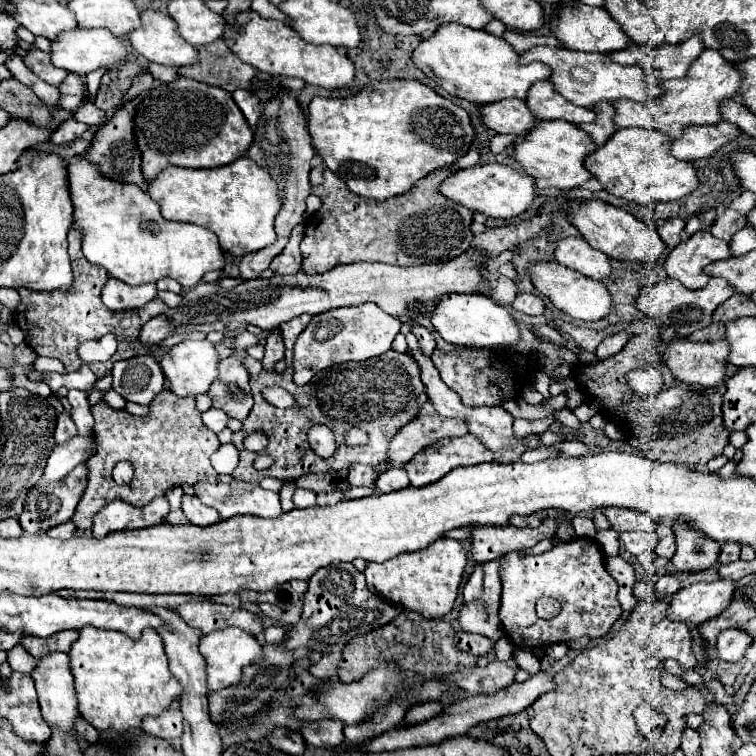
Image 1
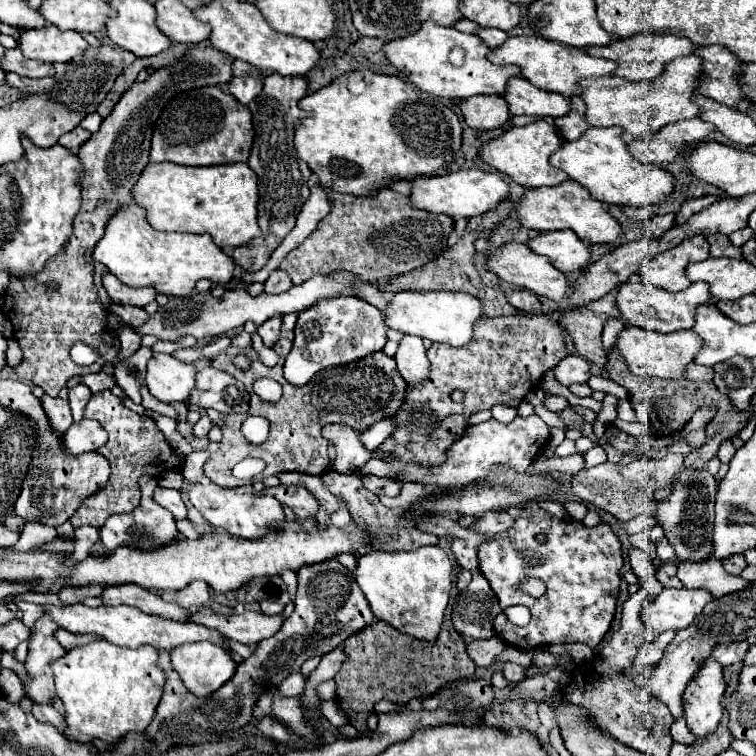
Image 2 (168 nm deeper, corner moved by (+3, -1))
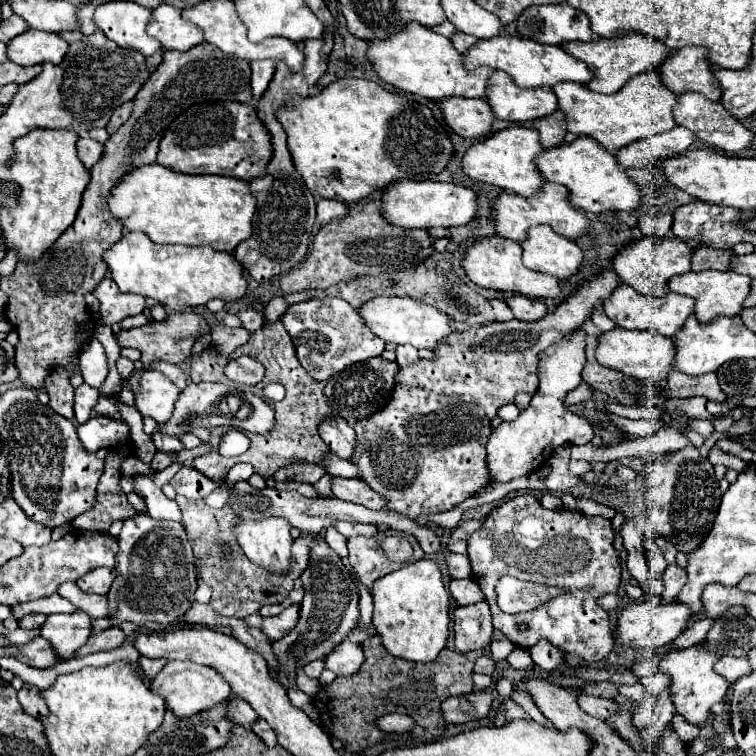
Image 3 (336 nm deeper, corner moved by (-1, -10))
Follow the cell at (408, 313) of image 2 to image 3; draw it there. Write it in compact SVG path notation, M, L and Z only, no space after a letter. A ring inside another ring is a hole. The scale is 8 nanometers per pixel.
M396 296L372 298L360 308L360 316L366 322L366 326L370 326L370 330L382 340L394 342L394 344L410 344L418 350L420 348L434 350L440 342L444 342L444 338L456 332L454 320L448 314L440 312L438 308L422 300L414 300L414 298L396 298Z

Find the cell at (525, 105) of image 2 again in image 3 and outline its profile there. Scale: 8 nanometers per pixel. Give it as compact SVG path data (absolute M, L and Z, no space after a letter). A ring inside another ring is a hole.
M492 72L490 78L486 100L500 120L532 122L558 110L558 98L550 88L520 88L504 72Z

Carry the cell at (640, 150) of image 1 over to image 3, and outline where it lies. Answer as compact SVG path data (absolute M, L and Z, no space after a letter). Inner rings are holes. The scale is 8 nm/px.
M580 136L570 144L562 144L560 148L546 148L544 154L536 158L536 166L548 182L556 182L568 188L574 208L584 212L606 212L606 210L634 210L642 204L644 192L642 188L618 166L612 152L604 146L596 144L596 138Z

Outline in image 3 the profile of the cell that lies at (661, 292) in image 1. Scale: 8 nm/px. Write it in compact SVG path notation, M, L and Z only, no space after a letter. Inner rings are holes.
M618 284L618 288L612 292L612 296L608 298L608 302L604 302L604 312L608 314L610 320L614 320L620 328L630 328L630 330L656 330L662 336L674 338L676 330L680 330L680 326L684 326L686 318L694 312L694 298L690 296L680 296L676 292L668 292L662 298L654 298L654 296L644 296L640 292L636 292L634 288L630 288L628 284Z

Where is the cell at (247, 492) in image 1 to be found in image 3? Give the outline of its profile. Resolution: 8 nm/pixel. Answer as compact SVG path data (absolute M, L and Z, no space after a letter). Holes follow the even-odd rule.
M270 516L262 520L238 518L234 526L236 540L244 554L258 566L270 568L272 572L288 570L290 562L290 536L292 526L286 518Z

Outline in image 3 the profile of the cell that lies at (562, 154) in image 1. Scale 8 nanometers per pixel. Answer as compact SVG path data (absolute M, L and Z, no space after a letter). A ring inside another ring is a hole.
M510 126L502 132L492 134L486 140L474 144L472 148L468 148L468 152L464 154L464 160L462 160L462 168L474 180L494 184L498 188L504 188L508 192L516 192L520 196L532 196L532 194L538 194L540 184L546 182L534 162L534 158L542 150L544 148L540 144L540 134L534 128Z

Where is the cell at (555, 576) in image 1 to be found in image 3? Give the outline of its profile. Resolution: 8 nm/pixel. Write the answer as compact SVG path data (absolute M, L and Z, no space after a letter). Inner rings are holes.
M522 494L490 512L484 526L468 538L468 556L472 562L472 578L490 604L492 624L512 644L532 648L538 640L548 640L562 652L578 654L586 662L598 662L612 650L614 632L610 618L596 606L596 598L618 590L622 572L610 520L588 518L572 510L546 510L534 496ZM504 574L548 586L562 586L564 592L536 610L504 614L496 604L494 592L496 582ZM518 624L526 624L526 630L518 630Z

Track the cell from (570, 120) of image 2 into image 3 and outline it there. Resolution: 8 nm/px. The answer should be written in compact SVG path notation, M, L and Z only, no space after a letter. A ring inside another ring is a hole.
M556 110L554 114L550 114L546 118L534 120L532 126L540 132L544 148L554 146L556 142L564 142L566 134L568 134L568 130L566 130L566 114L560 112L560 110Z

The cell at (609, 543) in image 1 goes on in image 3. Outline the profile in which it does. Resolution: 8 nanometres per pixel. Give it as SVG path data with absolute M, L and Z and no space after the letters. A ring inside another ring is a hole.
M578 498L576 502L578 502L578 510L580 510L584 516L590 516L590 518L602 516L602 518L608 518L608 520L612 520L612 518L616 516L616 512L614 512L612 508L602 506L602 504L598 504L598 502L590 500L590 498Z

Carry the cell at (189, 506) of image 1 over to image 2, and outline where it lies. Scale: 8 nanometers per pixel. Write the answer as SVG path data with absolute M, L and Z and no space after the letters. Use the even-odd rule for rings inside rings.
M156 487L154 489L154 501L158 505L162 505L164 509L168 509L176 519L186 519L186 505L184 505L184 501L180 497L180 491Z

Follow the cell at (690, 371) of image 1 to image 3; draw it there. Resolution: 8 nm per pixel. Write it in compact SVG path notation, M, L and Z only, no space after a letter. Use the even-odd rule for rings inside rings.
M614 328L606 334L600 334L600 344L596 348L596 358L600 364L614 368L626 376L632 376L636 380L644 380L648 384L662 384L670 370L674 370L676 364L676 344L654 332L654 330L624 330Z

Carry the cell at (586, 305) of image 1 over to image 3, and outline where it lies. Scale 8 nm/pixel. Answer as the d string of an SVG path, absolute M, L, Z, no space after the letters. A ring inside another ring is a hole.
M490 236L490 238L478 238L468 252L462 258L462 268L466 270L468 278L482 286L482 288L492 288L492 290L502 290L502 292L516 292L528 298L558 298L560 296L560 284L558 278L552 278L542 272L528 270L522 264L522 248L514 240L506 240L500 236Z

